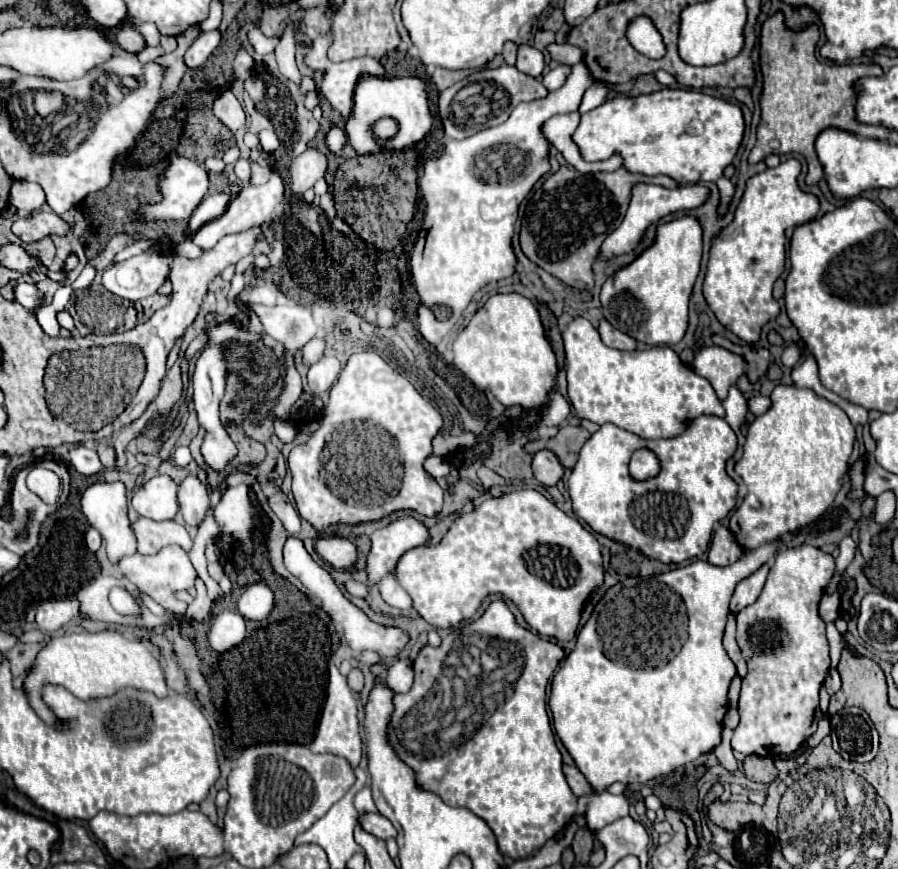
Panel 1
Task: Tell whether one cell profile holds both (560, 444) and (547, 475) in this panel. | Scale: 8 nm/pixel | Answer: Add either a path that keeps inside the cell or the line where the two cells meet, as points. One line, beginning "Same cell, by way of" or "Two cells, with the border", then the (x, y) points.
Two cells, with the border (532, 456), (539, 450), (549, 449), (550, 451), (553, 451), (556, 454), (556, 457), (558, 457), (559, 462), (563, 465), (564, 468)

